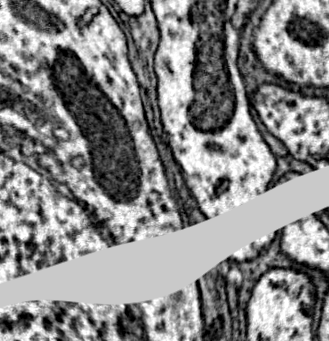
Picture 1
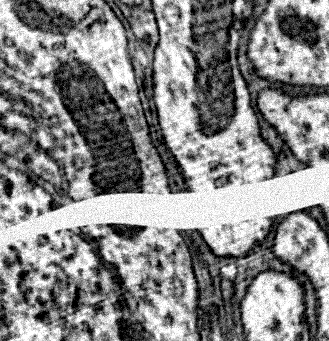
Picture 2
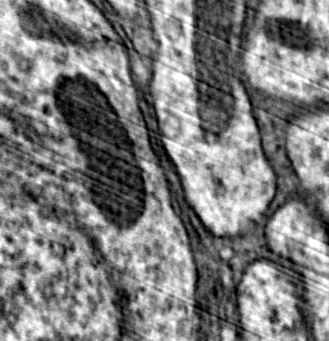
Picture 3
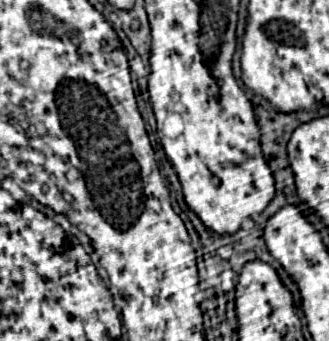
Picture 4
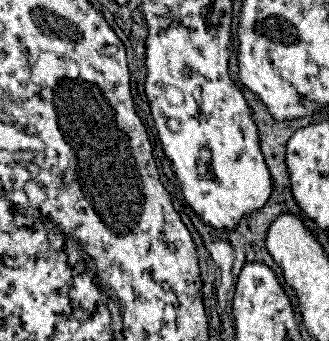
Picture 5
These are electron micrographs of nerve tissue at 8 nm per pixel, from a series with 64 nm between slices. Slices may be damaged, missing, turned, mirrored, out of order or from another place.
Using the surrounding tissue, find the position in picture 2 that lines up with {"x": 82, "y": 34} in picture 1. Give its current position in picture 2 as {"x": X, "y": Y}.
{"x": 84, "y": 31}

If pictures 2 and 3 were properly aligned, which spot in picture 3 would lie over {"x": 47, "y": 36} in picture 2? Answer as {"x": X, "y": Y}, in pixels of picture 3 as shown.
{"x": 49, "y": 46}

